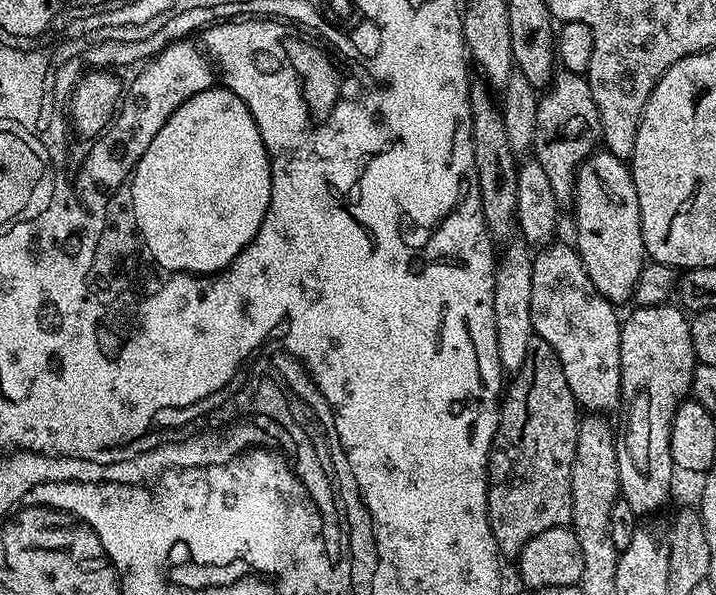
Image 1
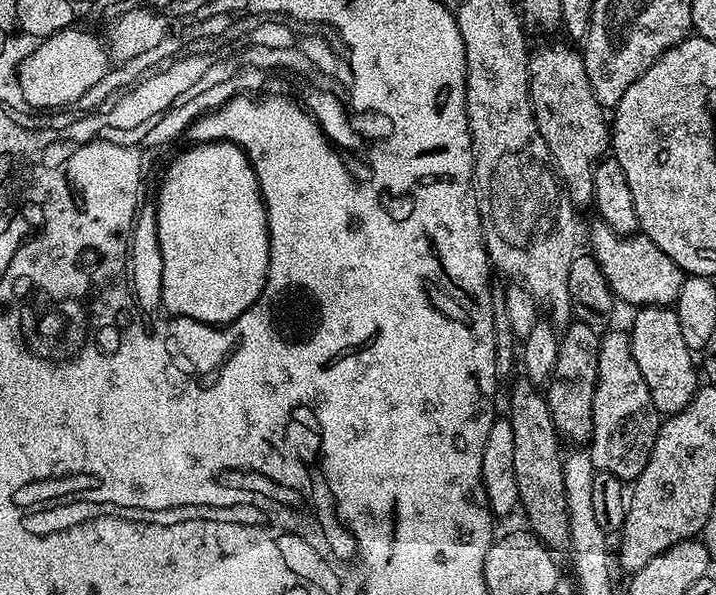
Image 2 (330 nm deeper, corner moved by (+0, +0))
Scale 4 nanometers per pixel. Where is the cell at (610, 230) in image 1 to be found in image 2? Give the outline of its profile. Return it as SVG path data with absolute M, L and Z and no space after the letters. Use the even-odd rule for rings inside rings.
M563 43L544 44L537 52L535 49L531 53L528 62L528 93L532 99L536 125L546 142L548 153L552 156L552 166L562 181L563 191L567 192L577 209L583 210L592 204L596 162L605 159L610 148L610 124L606 119L605 109L600 107L598 98L594 98L594 90L590 90L590 78L586 78L583 55L577 49L575 52L571 43Z

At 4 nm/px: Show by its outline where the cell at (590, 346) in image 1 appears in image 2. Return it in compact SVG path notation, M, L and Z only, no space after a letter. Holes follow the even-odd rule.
M605 331L600 341L592 403L592 463L601 472L614 474L625 482L635 482L650 458L661 423L661 413L656 411L650 390L646 390L646 378L642 378L642 370L638 370L638 362L634 362L629 333Z

